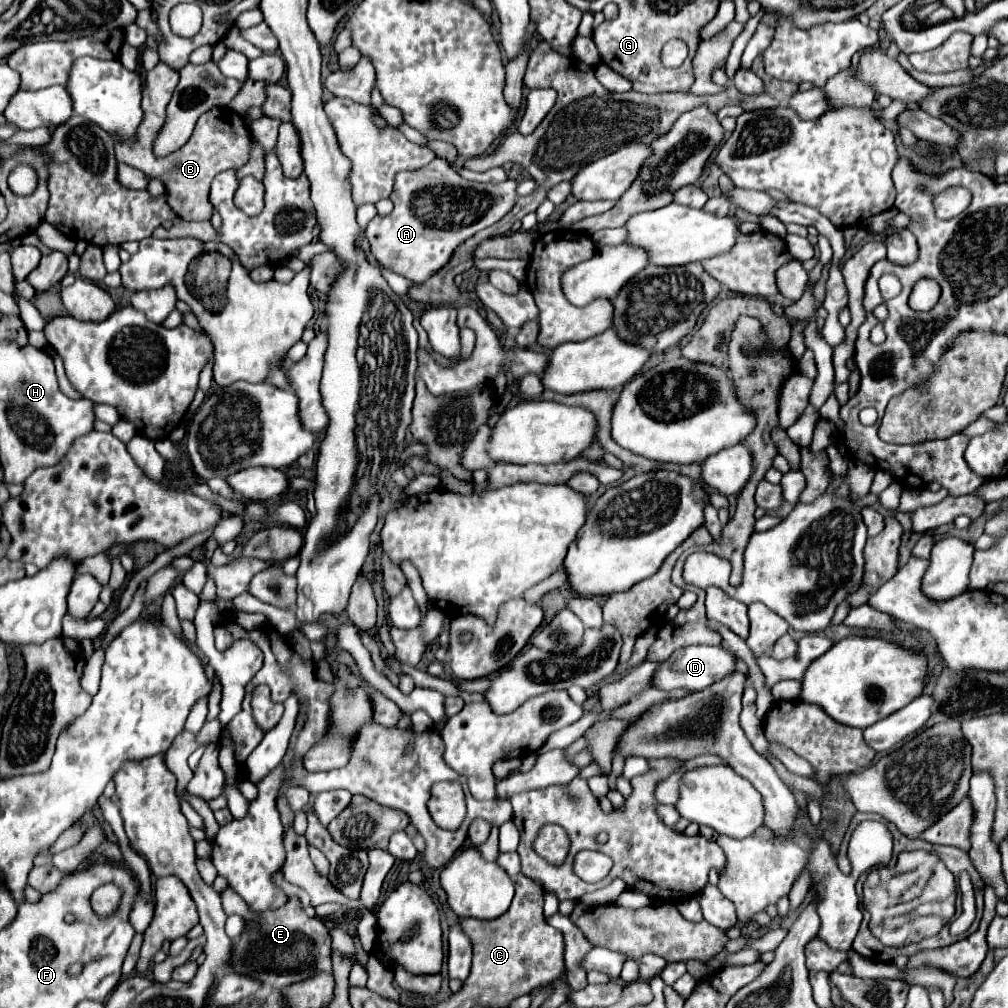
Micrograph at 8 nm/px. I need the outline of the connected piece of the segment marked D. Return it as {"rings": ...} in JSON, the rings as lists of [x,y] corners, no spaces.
{"rings":[[[698,645],[698,647],[684,647],[680,651],[674,651],[670,659],[660,663],[656,675],[654,675],[654,687],[672,691],[672,689],[692,689],[702,691],[710,687],[716,681],[722,681],[724,677],[732,675],[736,671],[736,653],[726,649],[724,645]]]}

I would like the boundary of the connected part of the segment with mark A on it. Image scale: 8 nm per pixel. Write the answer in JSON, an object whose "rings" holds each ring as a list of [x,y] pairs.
{"rings":[[[440,157],[424,169],[402,171],[396,175],[396,187],[390,195],[394,201],[392,215],[374,217],[366,229],[372,253],[384,267],[422,283],[450,261],[458,245],[512,211],[516,205],[516,187],[518,181],[514,179],[506,179],[504,183],[466,183],[466,179]]]}

